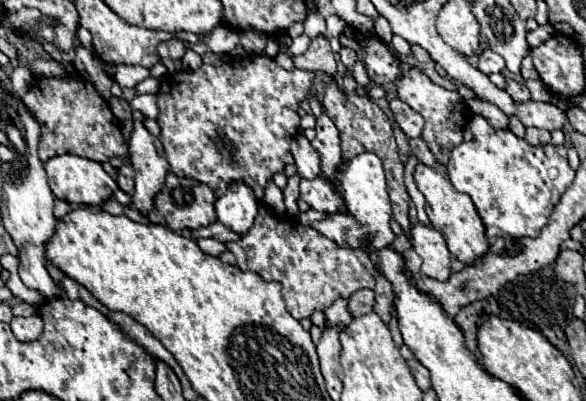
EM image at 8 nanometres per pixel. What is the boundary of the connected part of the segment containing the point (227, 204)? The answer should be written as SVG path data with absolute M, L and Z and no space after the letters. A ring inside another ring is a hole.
M231 183L229 191L215 203L217 221L235 233L247 233L259 213L259 199L245 183Z

